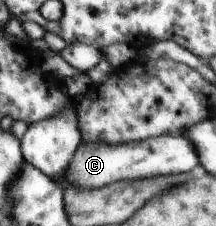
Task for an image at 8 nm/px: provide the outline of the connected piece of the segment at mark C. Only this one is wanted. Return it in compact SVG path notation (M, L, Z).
M182 134L181 136L160 135L122 145L106 145L102 141L81 143L69 164L68 185L77 189L99 189L120 181L135 181L156 176L170 176L190 172L199 164L197 150Z

